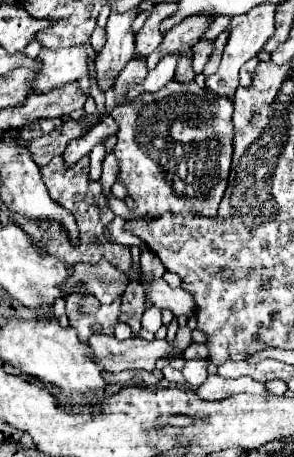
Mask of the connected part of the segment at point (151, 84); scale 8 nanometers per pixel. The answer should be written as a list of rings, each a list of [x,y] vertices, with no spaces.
[[[165,55],[165,57],[157,63],[157,67],[155,67],[153,71],[149,71],[147,79],[145,79],[141,85],[133,85],[133,87],[129,89],[127,101],[129,101],[131,97],[135,97],[135,95],[145,93],[145,91],[155,93],[155,91],[159,91],[161,87],[165,87],[169,81],[173,81],[175,67],[177,67],[179,59],[181,59],[181,55]]]

